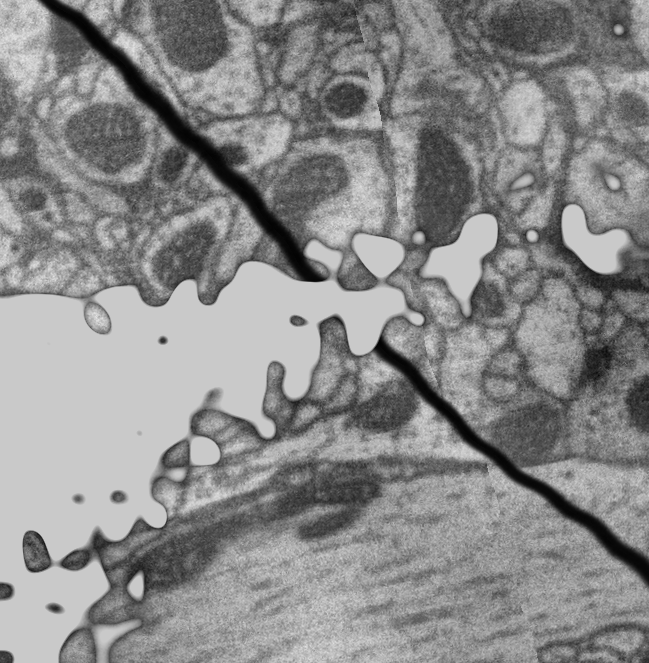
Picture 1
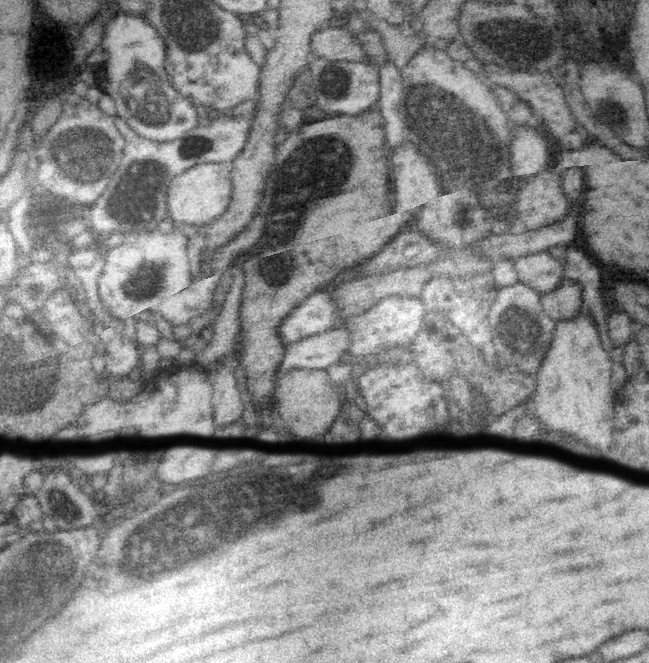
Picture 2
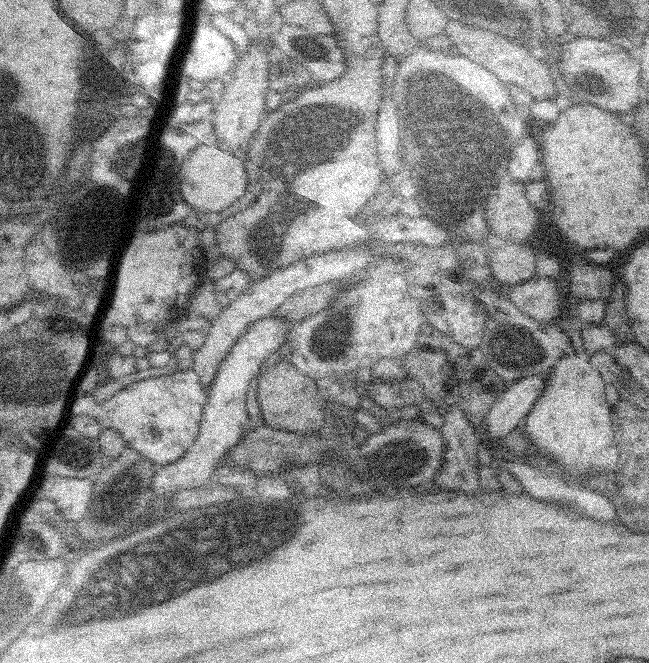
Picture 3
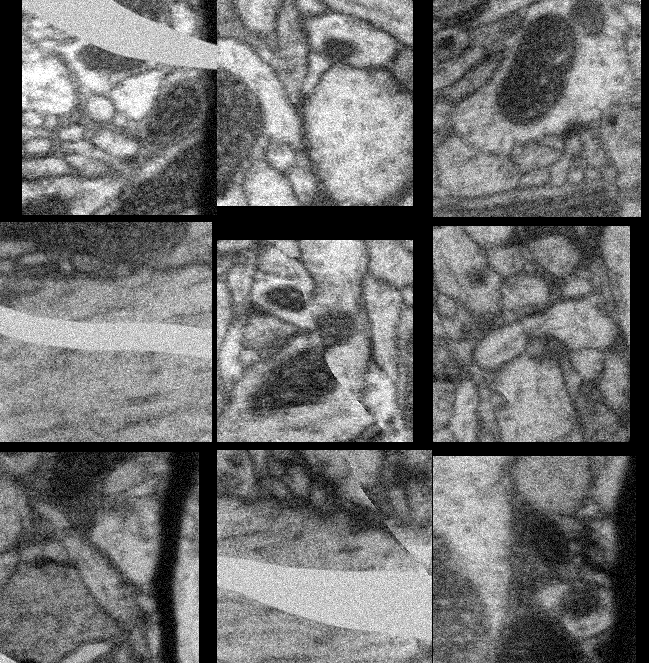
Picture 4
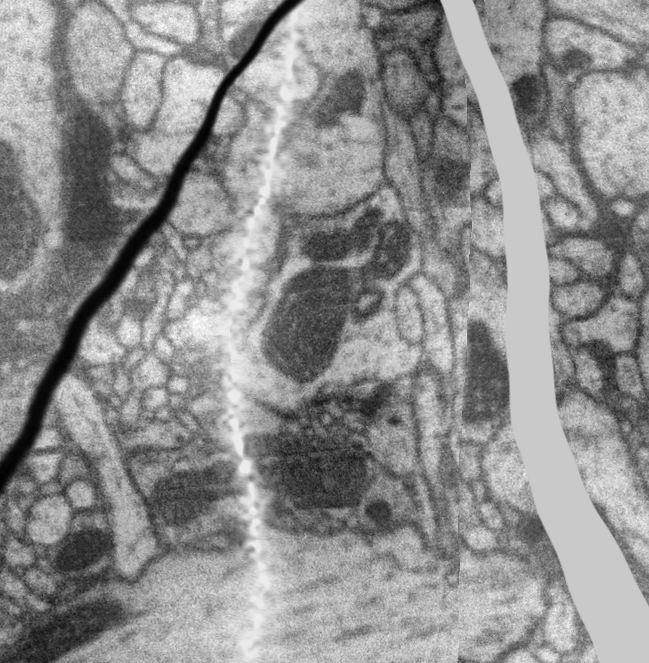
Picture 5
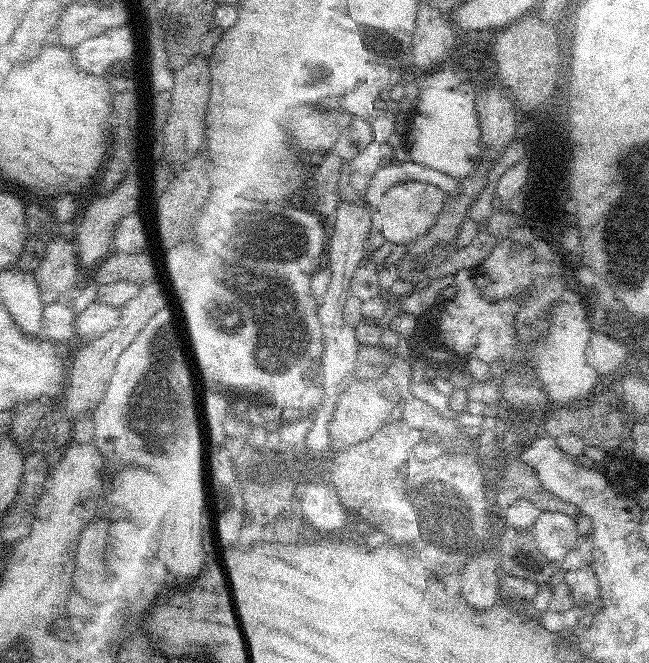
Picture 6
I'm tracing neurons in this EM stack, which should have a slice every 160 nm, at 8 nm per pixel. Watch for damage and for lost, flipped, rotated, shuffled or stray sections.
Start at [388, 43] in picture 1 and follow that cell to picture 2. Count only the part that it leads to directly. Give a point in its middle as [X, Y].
[391, 79]

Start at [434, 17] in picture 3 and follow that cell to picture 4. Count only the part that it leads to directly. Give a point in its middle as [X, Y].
[391, 260]

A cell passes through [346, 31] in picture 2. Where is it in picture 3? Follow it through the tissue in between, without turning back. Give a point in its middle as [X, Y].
[309, 14]

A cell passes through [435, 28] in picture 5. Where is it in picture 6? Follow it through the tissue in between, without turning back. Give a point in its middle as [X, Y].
[185, 6]

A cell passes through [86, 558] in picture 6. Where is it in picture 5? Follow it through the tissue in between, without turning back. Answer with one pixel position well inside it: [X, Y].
[562, 631]

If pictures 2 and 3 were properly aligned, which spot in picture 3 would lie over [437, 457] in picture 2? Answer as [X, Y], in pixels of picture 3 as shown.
[426, 492]

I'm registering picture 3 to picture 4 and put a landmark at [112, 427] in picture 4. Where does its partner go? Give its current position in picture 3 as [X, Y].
[362, 640]

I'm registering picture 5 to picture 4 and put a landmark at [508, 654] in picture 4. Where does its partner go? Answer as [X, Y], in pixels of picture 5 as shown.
[53, 235]

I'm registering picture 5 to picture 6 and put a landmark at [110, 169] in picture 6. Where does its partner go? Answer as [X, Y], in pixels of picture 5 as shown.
[576, 161]

